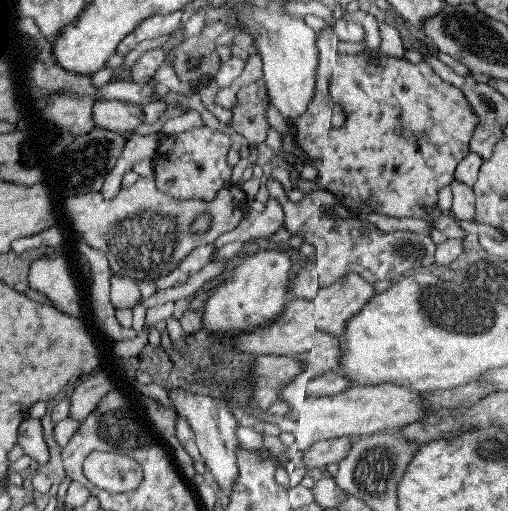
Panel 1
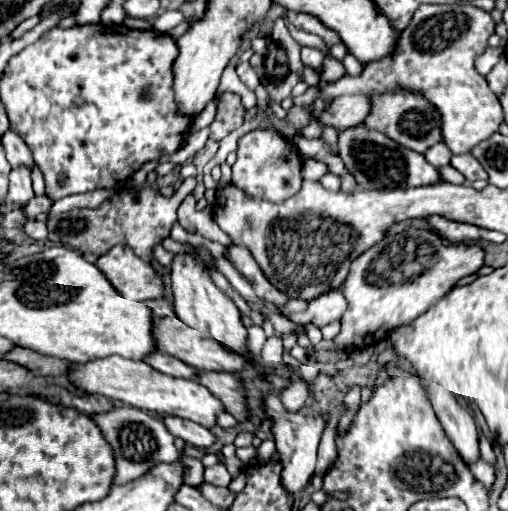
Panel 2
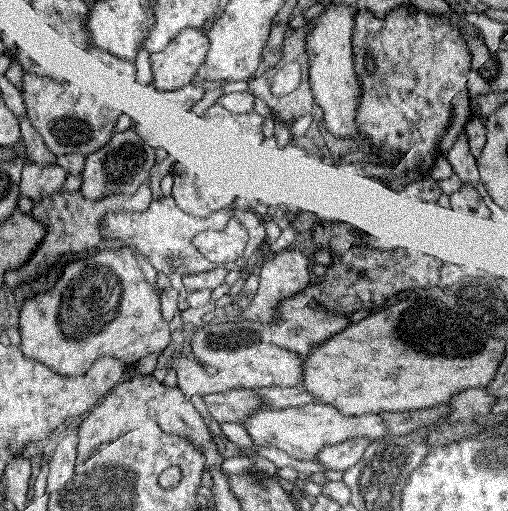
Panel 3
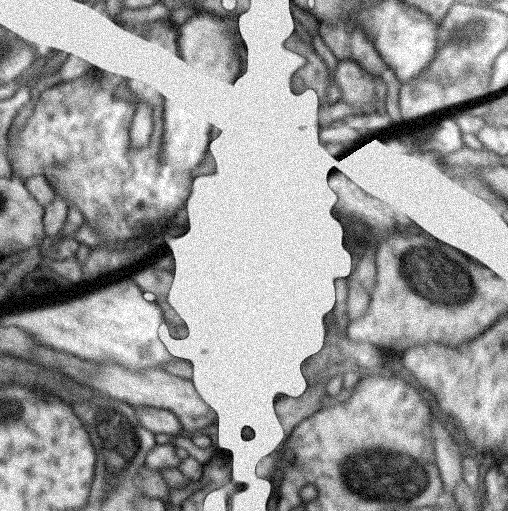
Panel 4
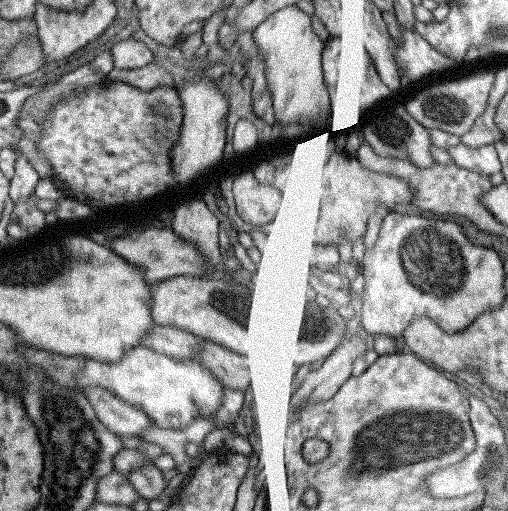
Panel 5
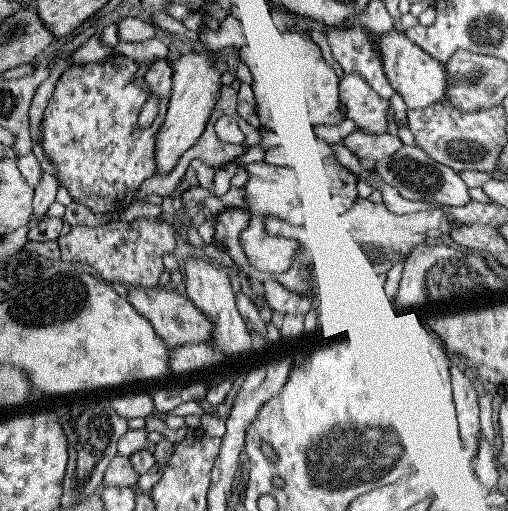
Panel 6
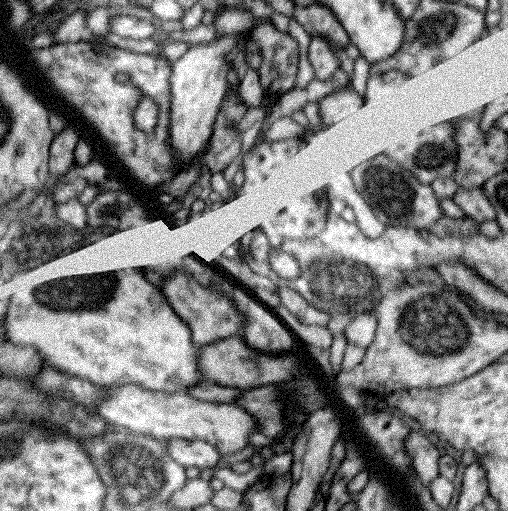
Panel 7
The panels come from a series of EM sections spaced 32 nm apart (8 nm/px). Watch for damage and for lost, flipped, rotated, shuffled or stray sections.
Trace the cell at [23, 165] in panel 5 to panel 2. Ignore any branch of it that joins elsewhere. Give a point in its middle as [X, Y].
[21, 192]

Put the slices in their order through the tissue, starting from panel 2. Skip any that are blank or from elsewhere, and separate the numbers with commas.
2, 1, 7, 4, 6, 3, 5

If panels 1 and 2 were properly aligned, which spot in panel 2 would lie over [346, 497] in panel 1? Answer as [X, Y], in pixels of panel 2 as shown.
[169, 470]

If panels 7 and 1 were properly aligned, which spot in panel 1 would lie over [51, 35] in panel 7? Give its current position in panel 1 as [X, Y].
[408, 52]

